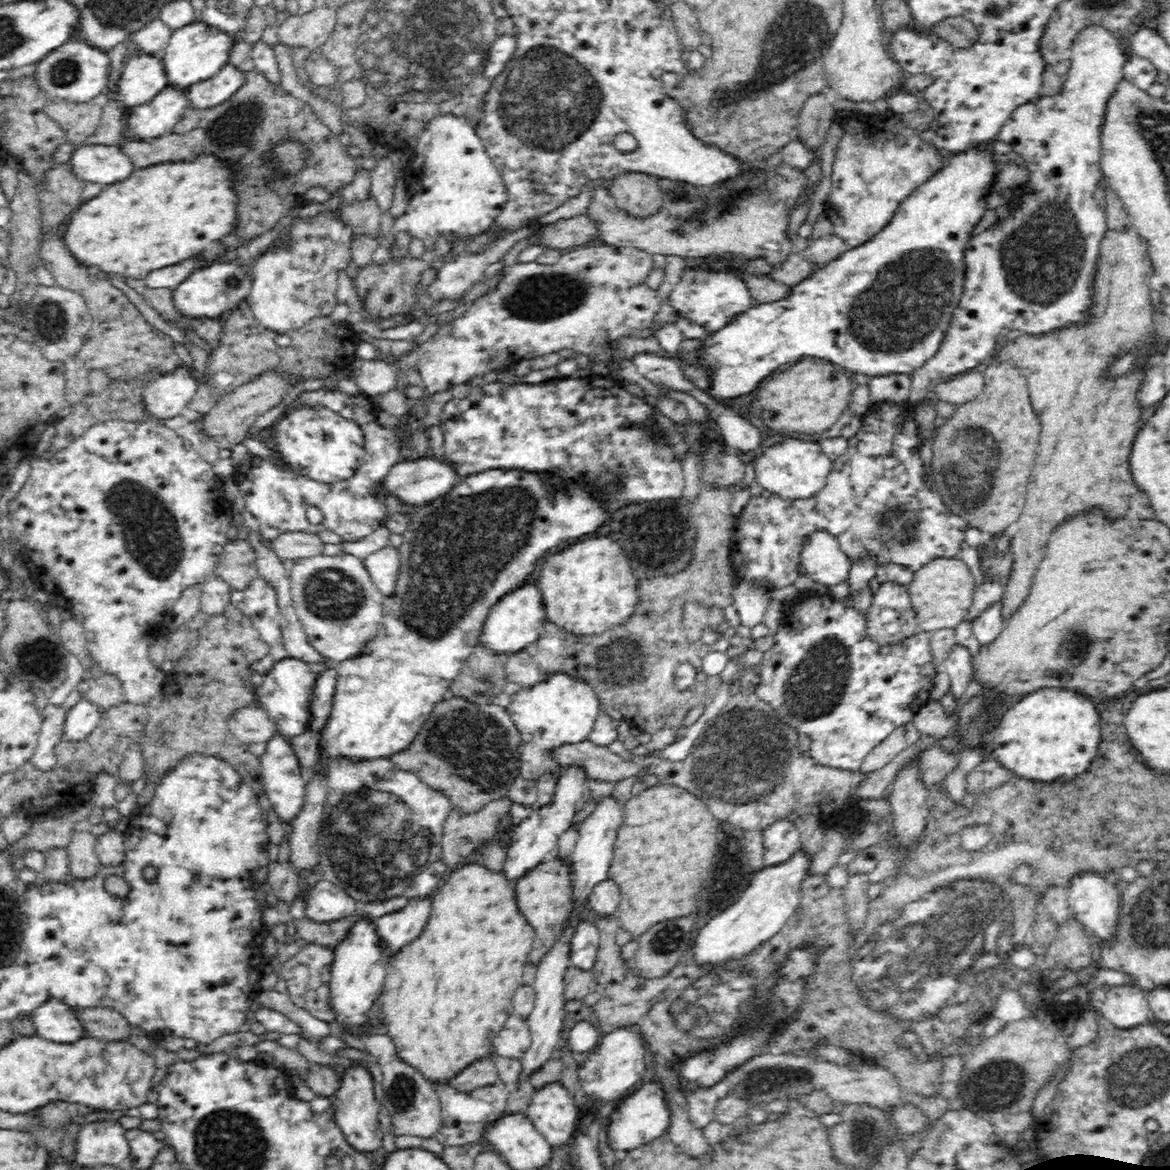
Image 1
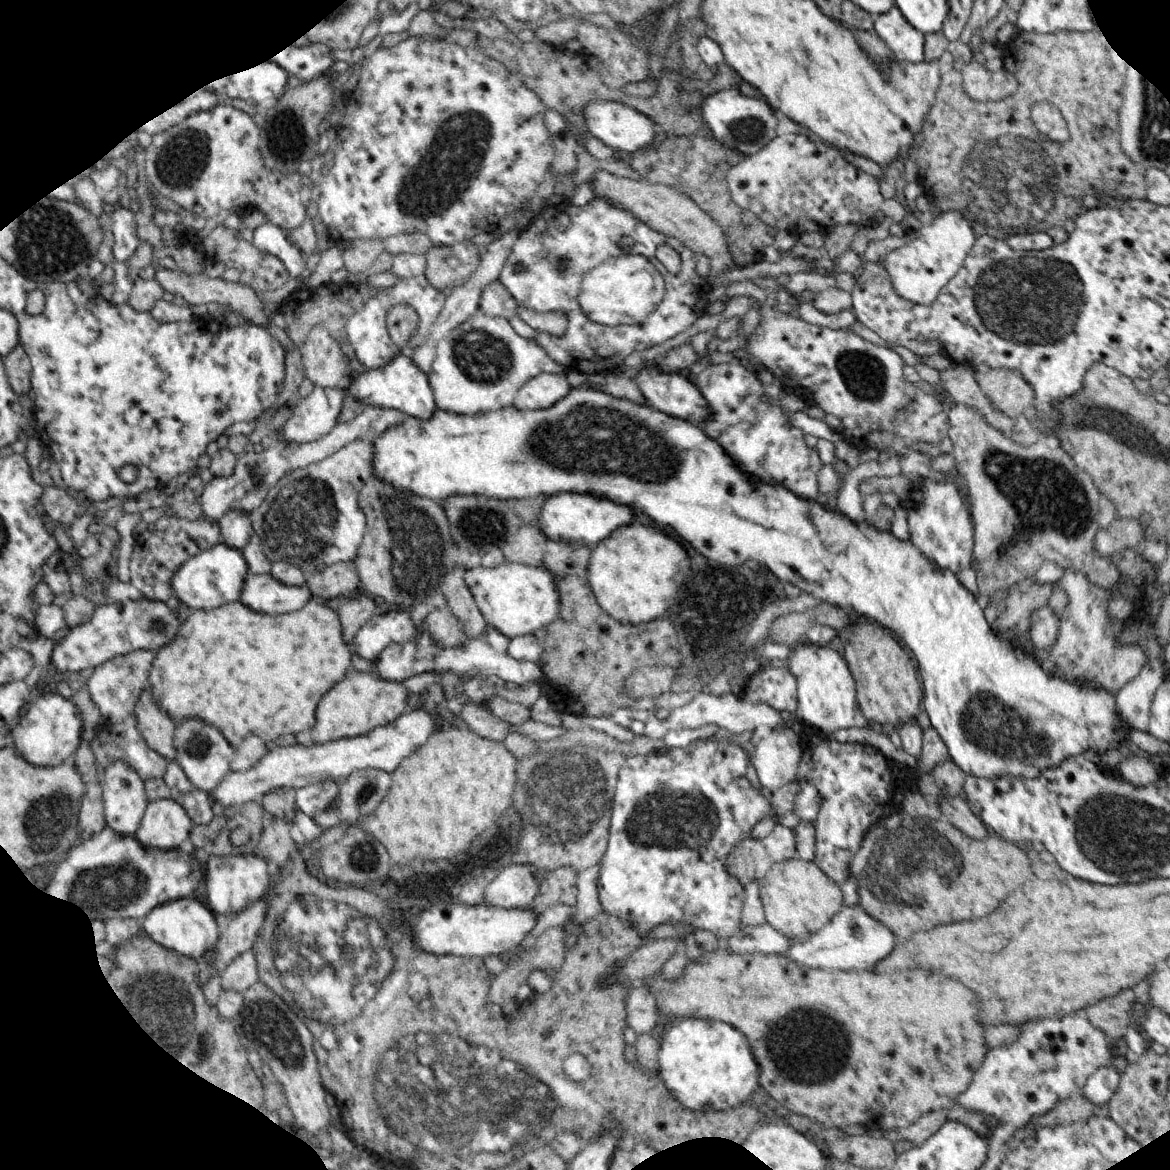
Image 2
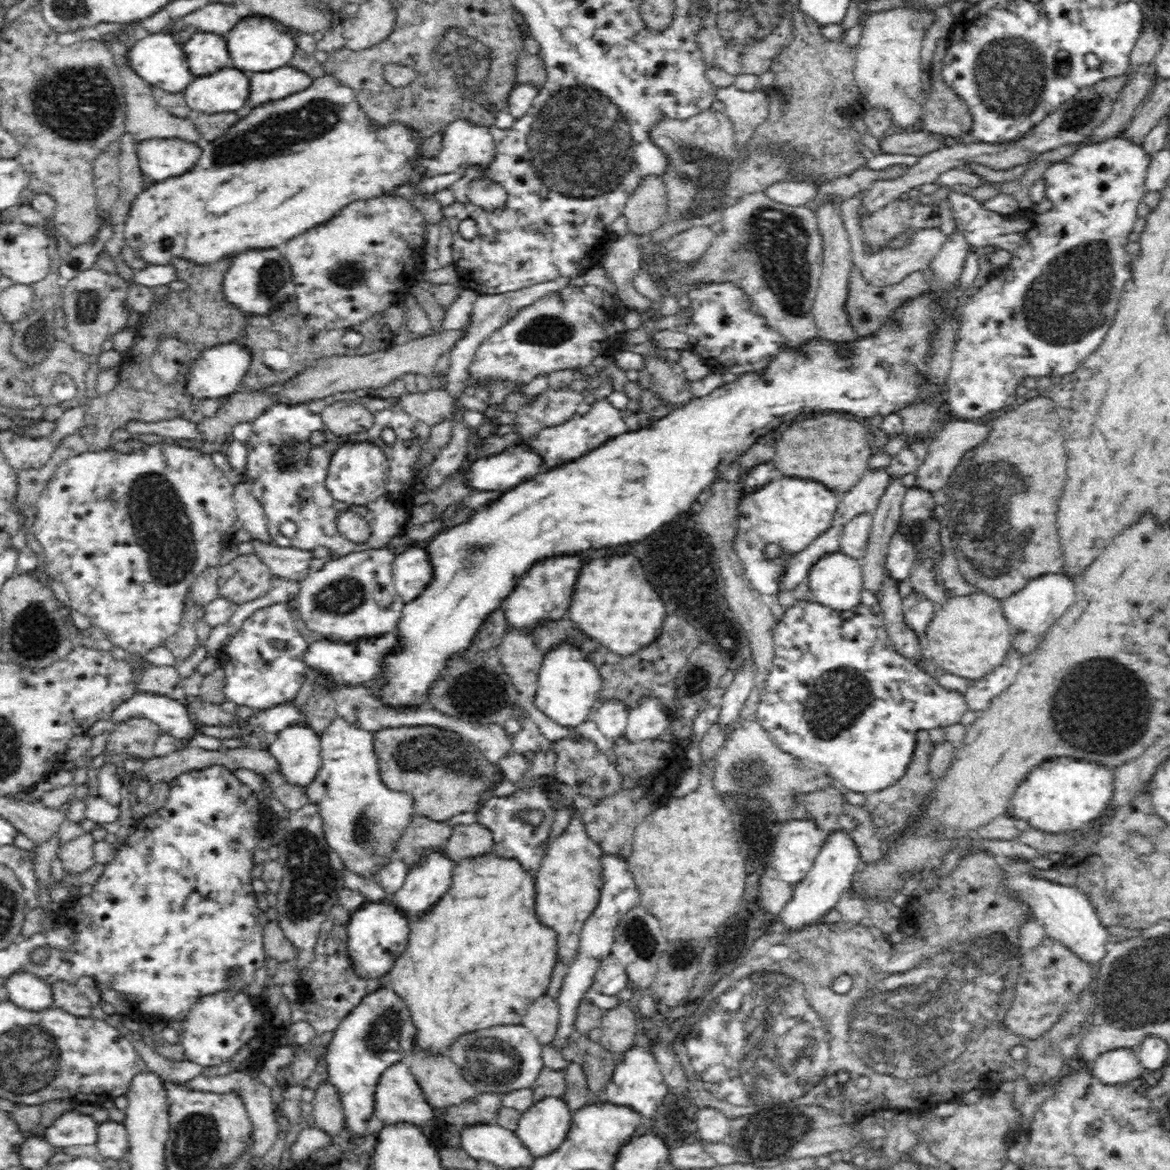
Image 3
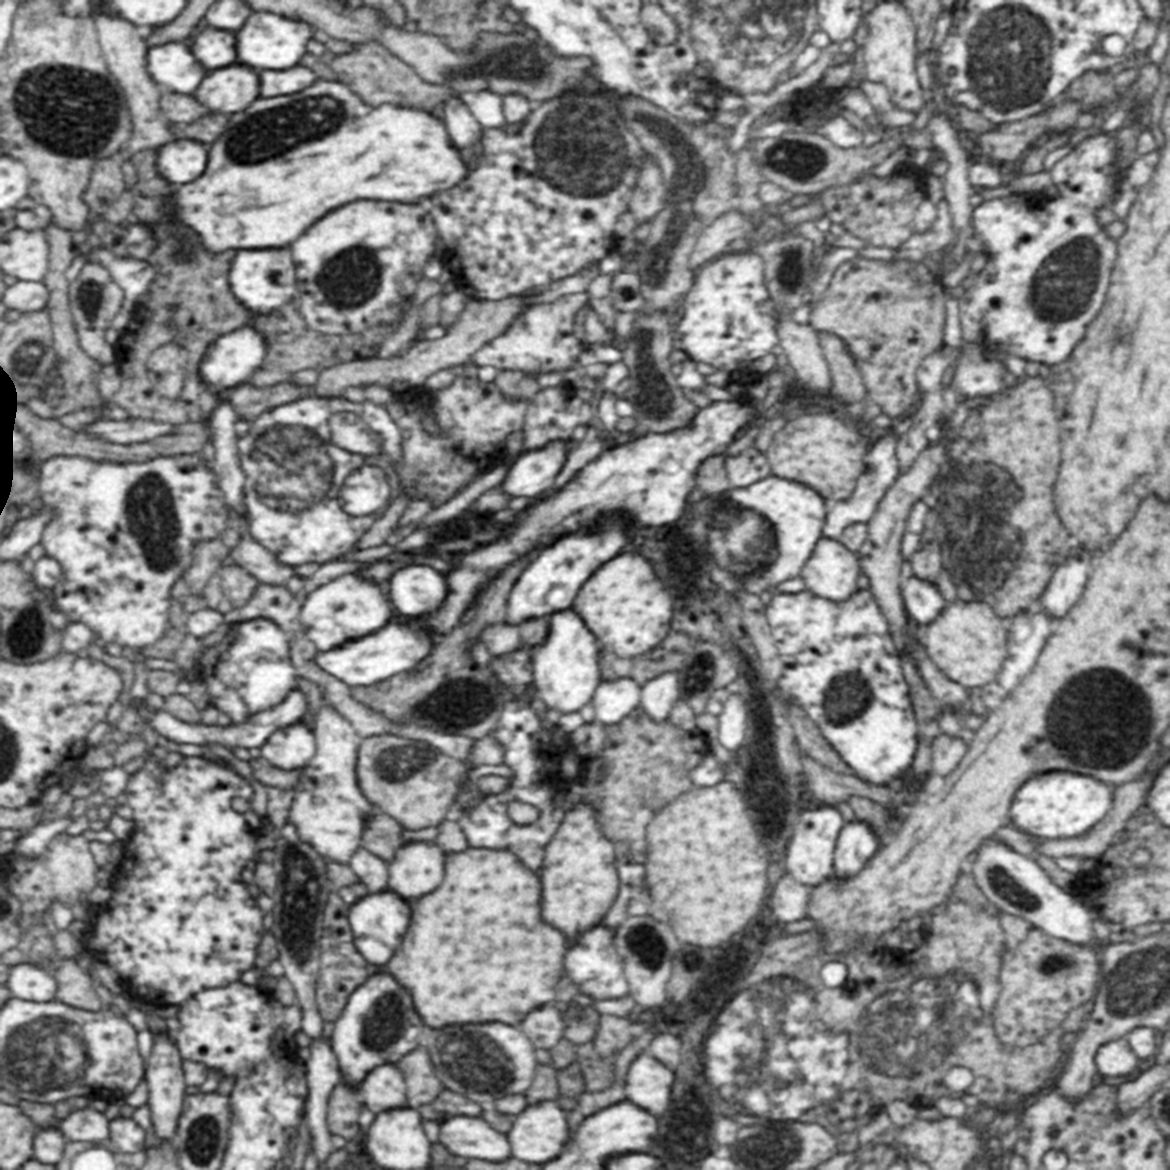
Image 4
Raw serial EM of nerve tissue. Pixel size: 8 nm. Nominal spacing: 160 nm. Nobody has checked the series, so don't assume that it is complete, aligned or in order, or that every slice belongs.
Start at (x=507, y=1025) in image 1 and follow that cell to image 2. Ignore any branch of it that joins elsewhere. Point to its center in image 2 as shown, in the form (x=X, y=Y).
(x=204, y=755)

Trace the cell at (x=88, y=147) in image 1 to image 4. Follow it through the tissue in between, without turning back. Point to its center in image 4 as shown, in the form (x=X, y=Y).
(x=180, y=162)

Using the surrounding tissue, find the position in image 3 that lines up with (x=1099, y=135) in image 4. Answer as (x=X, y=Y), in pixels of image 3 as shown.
(x=1101, y=156)

